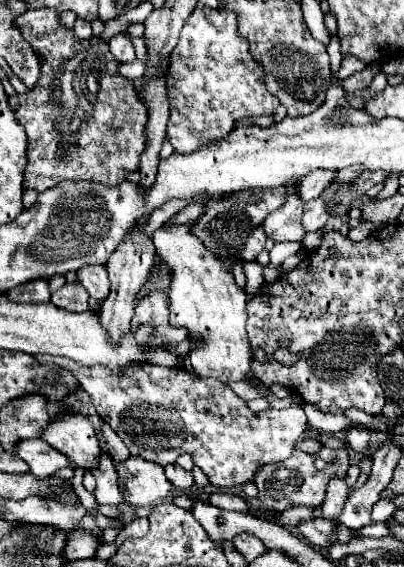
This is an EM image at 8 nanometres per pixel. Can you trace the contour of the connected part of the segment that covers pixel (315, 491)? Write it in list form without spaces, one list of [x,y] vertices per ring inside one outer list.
[[[321,448],[319,456],[325,458],[325,460],[339,458],[339,466],[329,466],[329,472],[327,470],[317,470],[315,468],[315,458],[311,454],[307,454],[307,452],[301,452],[301,450],[297,450],[285,462],[259,466],[259,470],[255,472],[255,480],[253,482],[259,488],[259,500],[265,504],[265,508],[283,512],[283,510],[293,508],[293,506],[313,506],[313,508],[321,506],[325,496],[327,496],[329,480],[347,476],[347,468],[351,464],[351,456],[349,456],[347,450],[331,450],[331,448]]]

